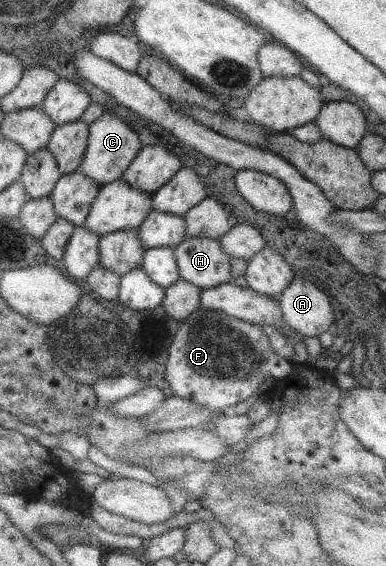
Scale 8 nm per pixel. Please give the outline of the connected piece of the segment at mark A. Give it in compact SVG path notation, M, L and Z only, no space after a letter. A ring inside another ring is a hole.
M296 277L278 298L284 321L306 337L318 337L320 333L332 329L334 309L314 283Z

